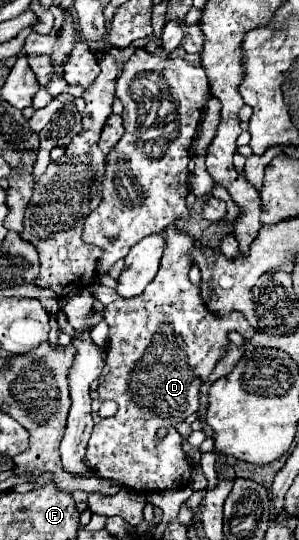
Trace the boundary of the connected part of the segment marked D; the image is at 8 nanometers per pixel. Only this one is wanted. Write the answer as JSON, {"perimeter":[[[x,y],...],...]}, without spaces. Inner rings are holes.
{"perimeter":[[[169,224],[169,226],[163,230],[163,236],[165,236],[165,252],[163,252],[163,258],[161,258],[161,264],[159,264],[159,272],[157,272],[157,276],[153,278],[153,282],[145,288],[145,292],[143,292],[141,296],[133,298],[133,300],[123,300],[123,298],[119,298],[119,300],[107,304],[105,310],[103,310],[105,322],[107,322],[107,326],[109,326],[109,344],[107,344],[105,368],[103,368],[103,372],[101,372],[101,376],[99,376],[99,388],[97,388],[99,398],[93,400],[93,412],[91,412],[91,416],[93,416],[95,426],[93,426],[93,432],[91,432],[91,438],[89,438],[89,444],[87,444],[87,454],[85,454],[87,466],[89,466],[99,478],[115,480],[115,482],[119,482],[121,486],[127,486],[127,488],[131,488],[131,490],[145,492],[145,494],[155,492],[155,490],[181,488],[181,486],[185,486],[185,484],[189,482],[191,466],[189,466],[189,462],[187,462],[187,458],[185,458],[185,454],[183,454],[183,450],[181,450],[181,440],[183,440],[183,438],[181,438],[181,436],[177,434],[177,430],[171,428],[171,426],[175,426],[177,422],[185,420],[189,414],[195,414],[195,412],[197,412],[197,408],[199,408],[199,388],[201,388],[203,380],[207,380],[207,376],[209,376],[209,372],[215,368],[215,364],[221,360],[223,348],[225,348],[225,344],[229,344],[227,334],[229,334],[231,330],[237,330],[243,338],[249,338],[249,340],[251,340],[253,334],[255,334],[255,330],[249,326],[249,322],[245,320],[245,316],[243,316],[241,312],[231,312],[231,314],[227,314],[227,316],[223,316],[223,318],[219,318],[219,316],[215,316],[213,312],[209,312],[207,306],[205,306],[205,302],[201,300],[199,286],[193,286],[193,284],[189,282],[189,278],[187,278],[187,274],[189,274],[189,250],[195,248],[195,238],[193,238],[191,234],[187,234],[187,232],[183,232],[183,230],[177,230],[175,224]],[[105,400],[115,400],[115,402],[119,404],[119,410],[117,410],[117,414],[115,414],[113,418],[101,418],[101,416],[97,414],[97,412],[99,412],[99,406],[101,406]],[[165,426],[169,426],[169,432],[167,432],[163,438],[159,438],[159,436],[157,436],[157,430],[159,430],[159,428],[165,428]]]}

